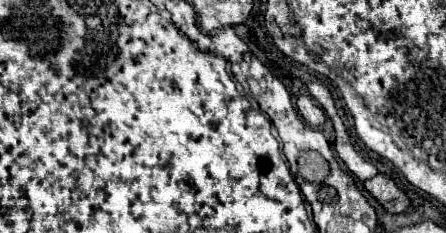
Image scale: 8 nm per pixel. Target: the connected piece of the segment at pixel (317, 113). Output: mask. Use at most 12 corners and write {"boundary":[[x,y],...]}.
{"boundary":[[301,95],[297,109],[311,127],[323,125],[325,115],[311,97]]}

